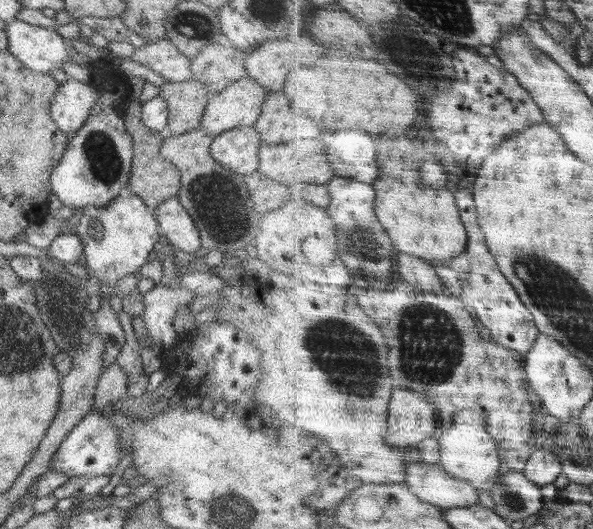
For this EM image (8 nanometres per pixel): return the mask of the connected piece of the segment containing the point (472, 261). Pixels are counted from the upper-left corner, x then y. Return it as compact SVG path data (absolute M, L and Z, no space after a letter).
M467 186L458 191L456 195L462 220L469 230L470 246L464 254L457 256L449 264L438 264L438 262L433 264L448 289L447 294L460 296L468 306L472 306L476 310L474 315L482 320L480 324L486 324L490 328L488 332L492 332L492 336L498 338L498 342L502 342L507 348L528 354L534 349L541 335L534 314L522 301L514 284L506 278L506 273L500 268L496 255L489 247L486 233L481 227L478 216L473 186Z

